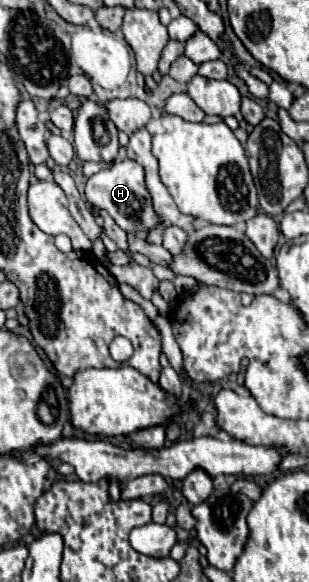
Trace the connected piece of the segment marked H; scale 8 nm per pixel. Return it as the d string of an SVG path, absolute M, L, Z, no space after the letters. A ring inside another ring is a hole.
M123 160L123 162L115 162L109 168L99 170L97 174L93 174L87 180L85 186L85 196L91 202L91 206L95 208L103 208L111 214L111 218L129 234L147 234L157 222L157 214L153 212L153 204L151 204L151 196L145 188L145 170L141 164L137 164L135 160Z

